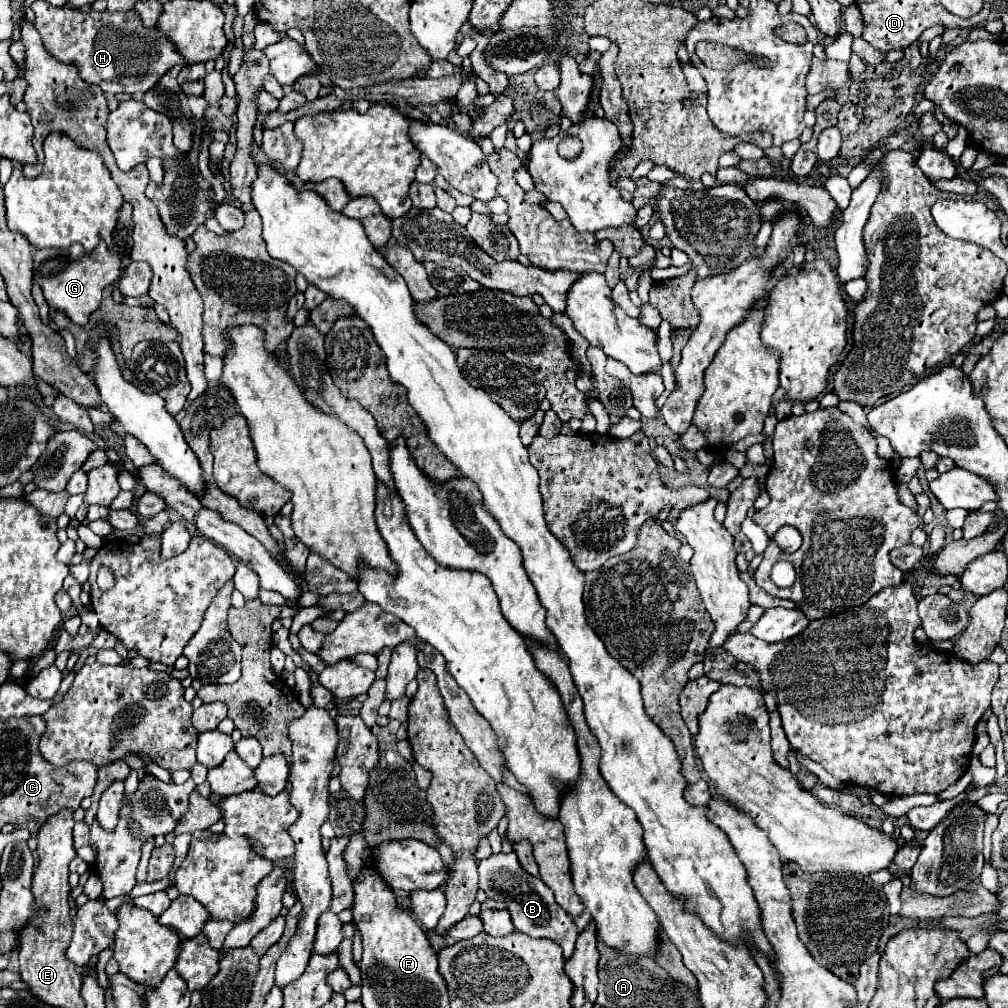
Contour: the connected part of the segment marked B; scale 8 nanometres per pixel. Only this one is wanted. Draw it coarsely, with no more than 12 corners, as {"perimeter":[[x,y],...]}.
{"perimeter":[[514,852],[480,860],[478,880],[514,928],[572,956],[574,920]]}

